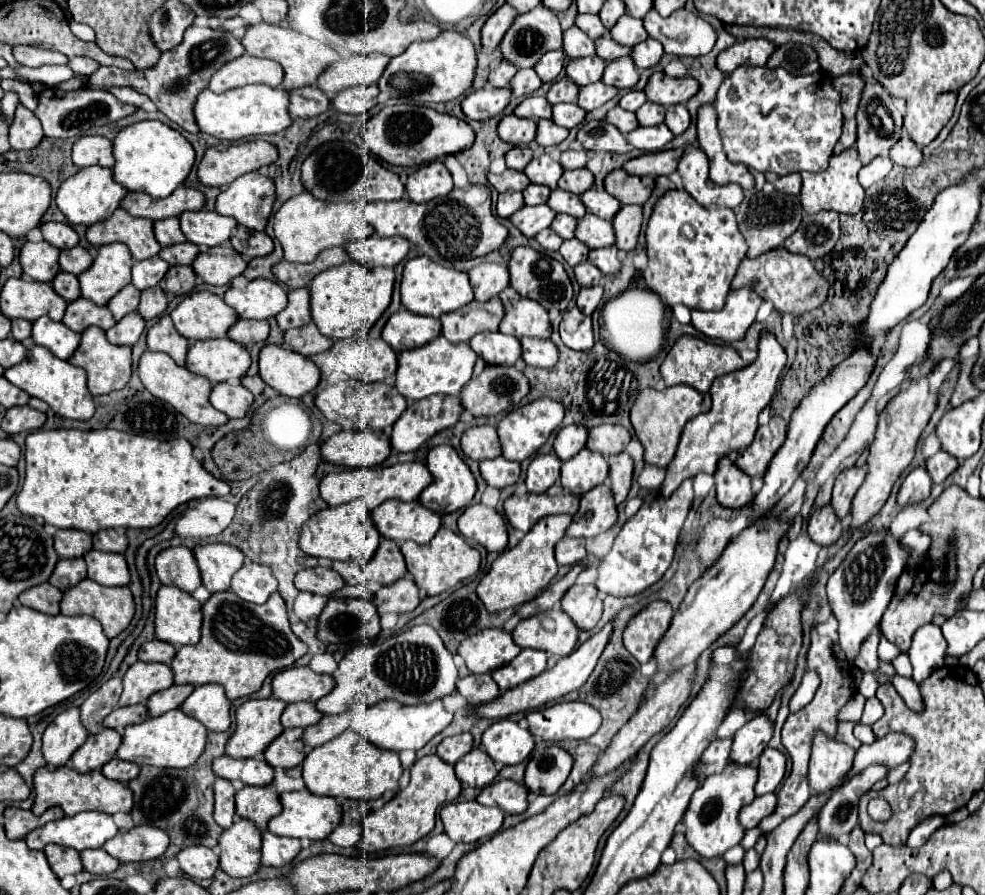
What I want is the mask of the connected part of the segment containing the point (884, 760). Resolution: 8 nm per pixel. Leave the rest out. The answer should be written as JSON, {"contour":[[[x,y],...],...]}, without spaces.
{"contour":[[[893,733],[893,735],[885,735],[883,739],[877,739],[871,745],[861,745],[855,753],[855,763],[849,771],[851,779],[853,775],[857,775],[859,771],[871,767],[871,765],[883,765],[883,767],[897,767],[901,763],[905,763],[909,759],[909,755],[913,753],[913,741],[907,735],[901,733]]]}

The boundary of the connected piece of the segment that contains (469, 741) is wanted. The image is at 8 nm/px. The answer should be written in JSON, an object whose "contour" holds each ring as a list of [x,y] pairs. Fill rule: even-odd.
{"contour":[[[459,733],[453,737],[445,737],[439,747],[437,747],[437,755],[449,763],[455,765],[463,755],[467,755],[473,749],[473,735],[471,733]]]}

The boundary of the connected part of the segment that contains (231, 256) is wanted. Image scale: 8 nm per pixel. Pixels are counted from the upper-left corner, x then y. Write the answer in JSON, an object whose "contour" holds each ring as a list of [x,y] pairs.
{"contour":[[[207,247],[203,249],[193,265],[195,273],[211,285],[227,285],[233,277],[241,275],[247,267],[243,257],[233,247]]]}

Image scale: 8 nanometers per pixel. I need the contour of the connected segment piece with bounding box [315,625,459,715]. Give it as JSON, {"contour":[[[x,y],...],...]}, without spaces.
{"contour":[[[415,625],[399,635],[393,635],[375,645],[363,645],[353,649],[333,673],[335,689],[315,703],[317,711],[323,715],[339,715],[347,711],[357,693],[357,701],[365,705],[375,705],[387,699],[415,705],[431,703],[455,691],[457,667],[451,653],[445,649],[437,631],[429,625]]]}

